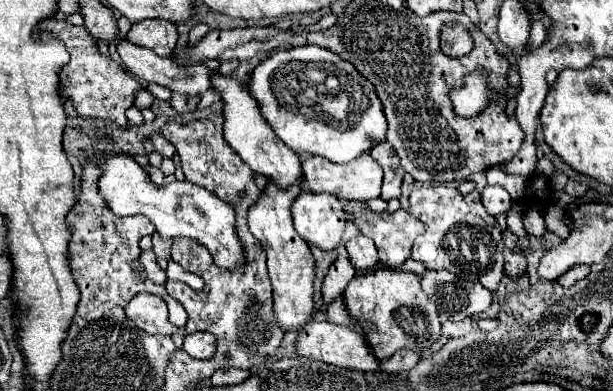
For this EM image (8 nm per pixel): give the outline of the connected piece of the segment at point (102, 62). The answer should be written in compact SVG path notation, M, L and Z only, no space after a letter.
M49 17L49 19L39 21L39 25L33 31L33 37L39 39L43 31L51 33L53 37L59 37L71 55L71 61L59 71L61 99L71 101L75 111L79 113L79 117L83 117L87 121L93 121L93 119L111 121L123 129L125 121L127 121L125 111L133 105L135 93L141 89L141 85L127 73L127 69L123 65L119 65L111 57L101 55L95 41L87 35L87 31L83 27L75 27L65 21L57 21L57 19Z

